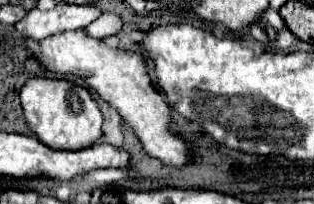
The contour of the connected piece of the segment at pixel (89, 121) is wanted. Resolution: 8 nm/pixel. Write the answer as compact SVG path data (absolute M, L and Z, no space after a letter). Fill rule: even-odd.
M27 79L19 97L29 129L51 149L79 151L91 147L99 137L103 137L103 115L95 99L87 89L77 87L75 83L61 79Z

